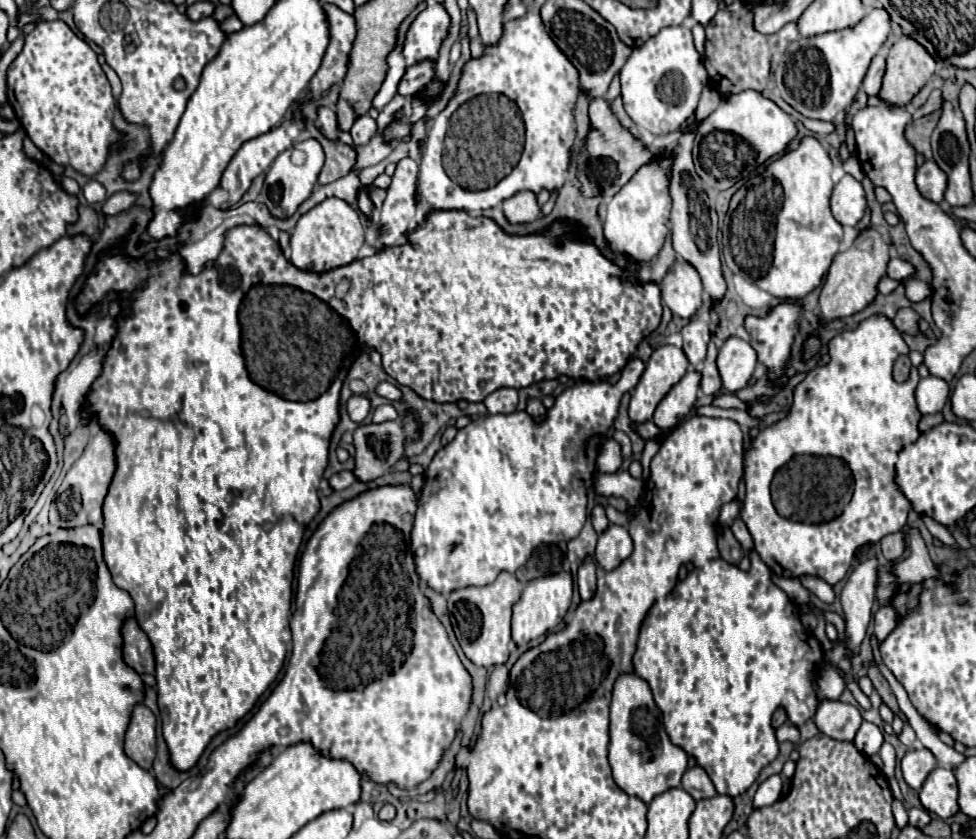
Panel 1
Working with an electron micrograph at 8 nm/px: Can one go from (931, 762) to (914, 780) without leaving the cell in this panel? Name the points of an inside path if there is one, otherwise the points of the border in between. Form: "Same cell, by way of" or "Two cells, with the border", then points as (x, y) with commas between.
Same cell, by way of (923, 772)

